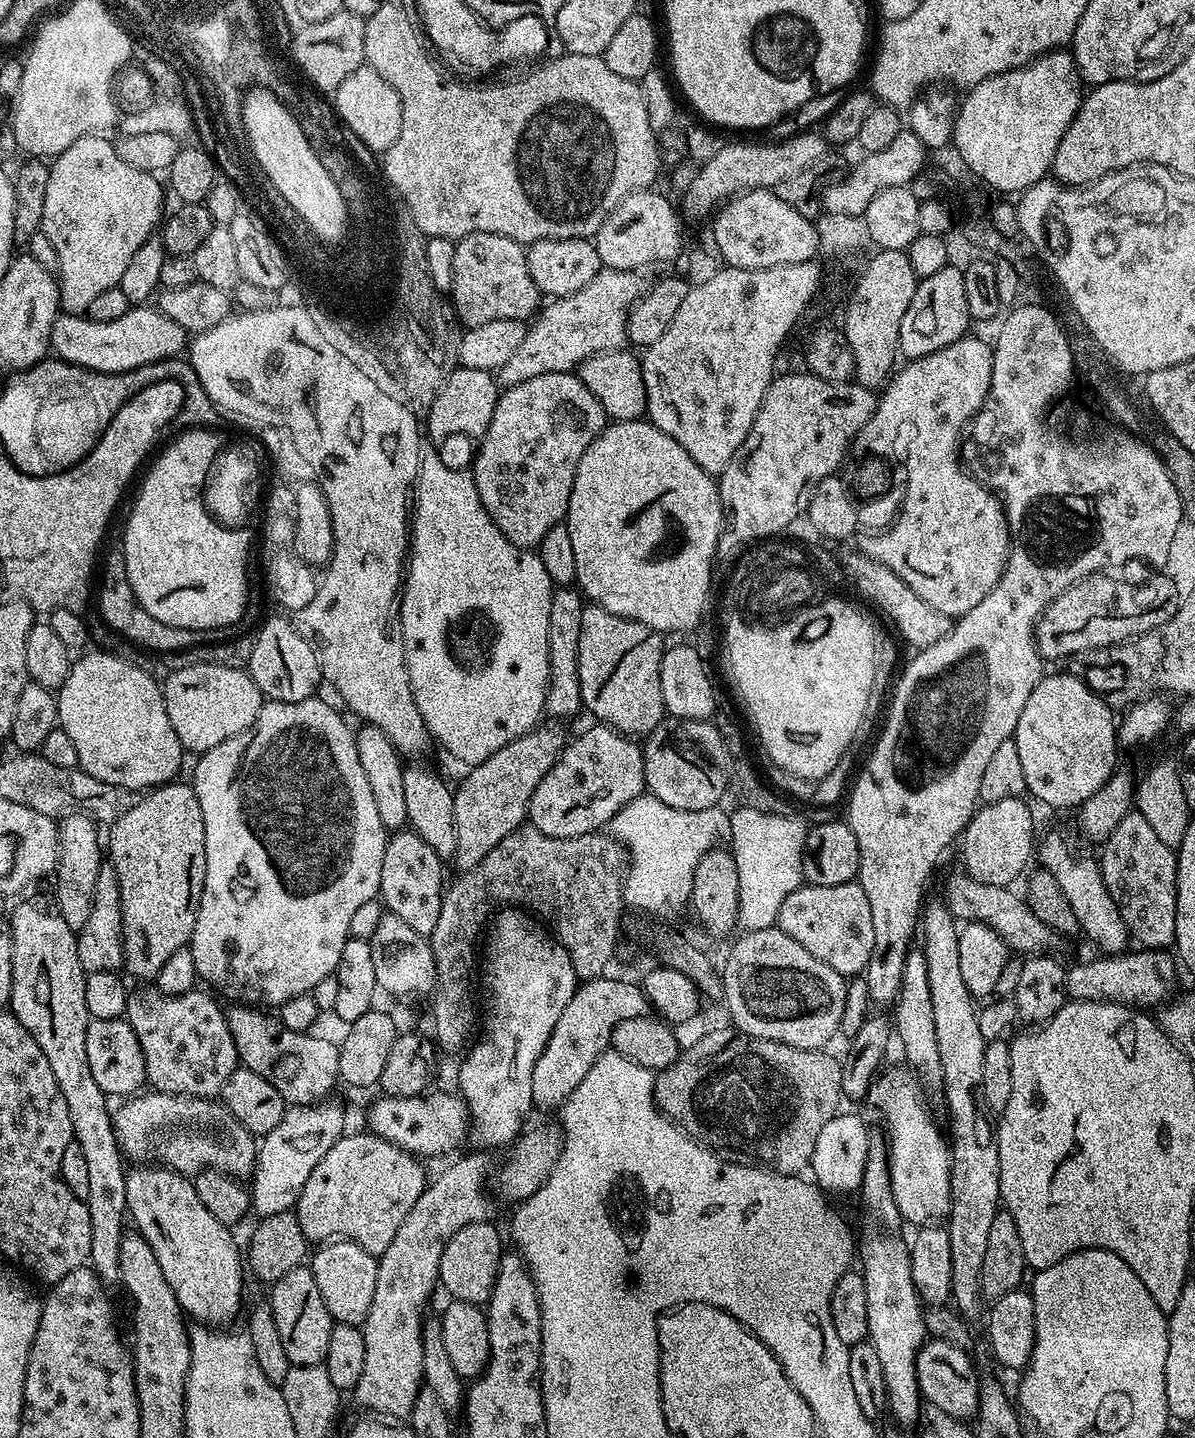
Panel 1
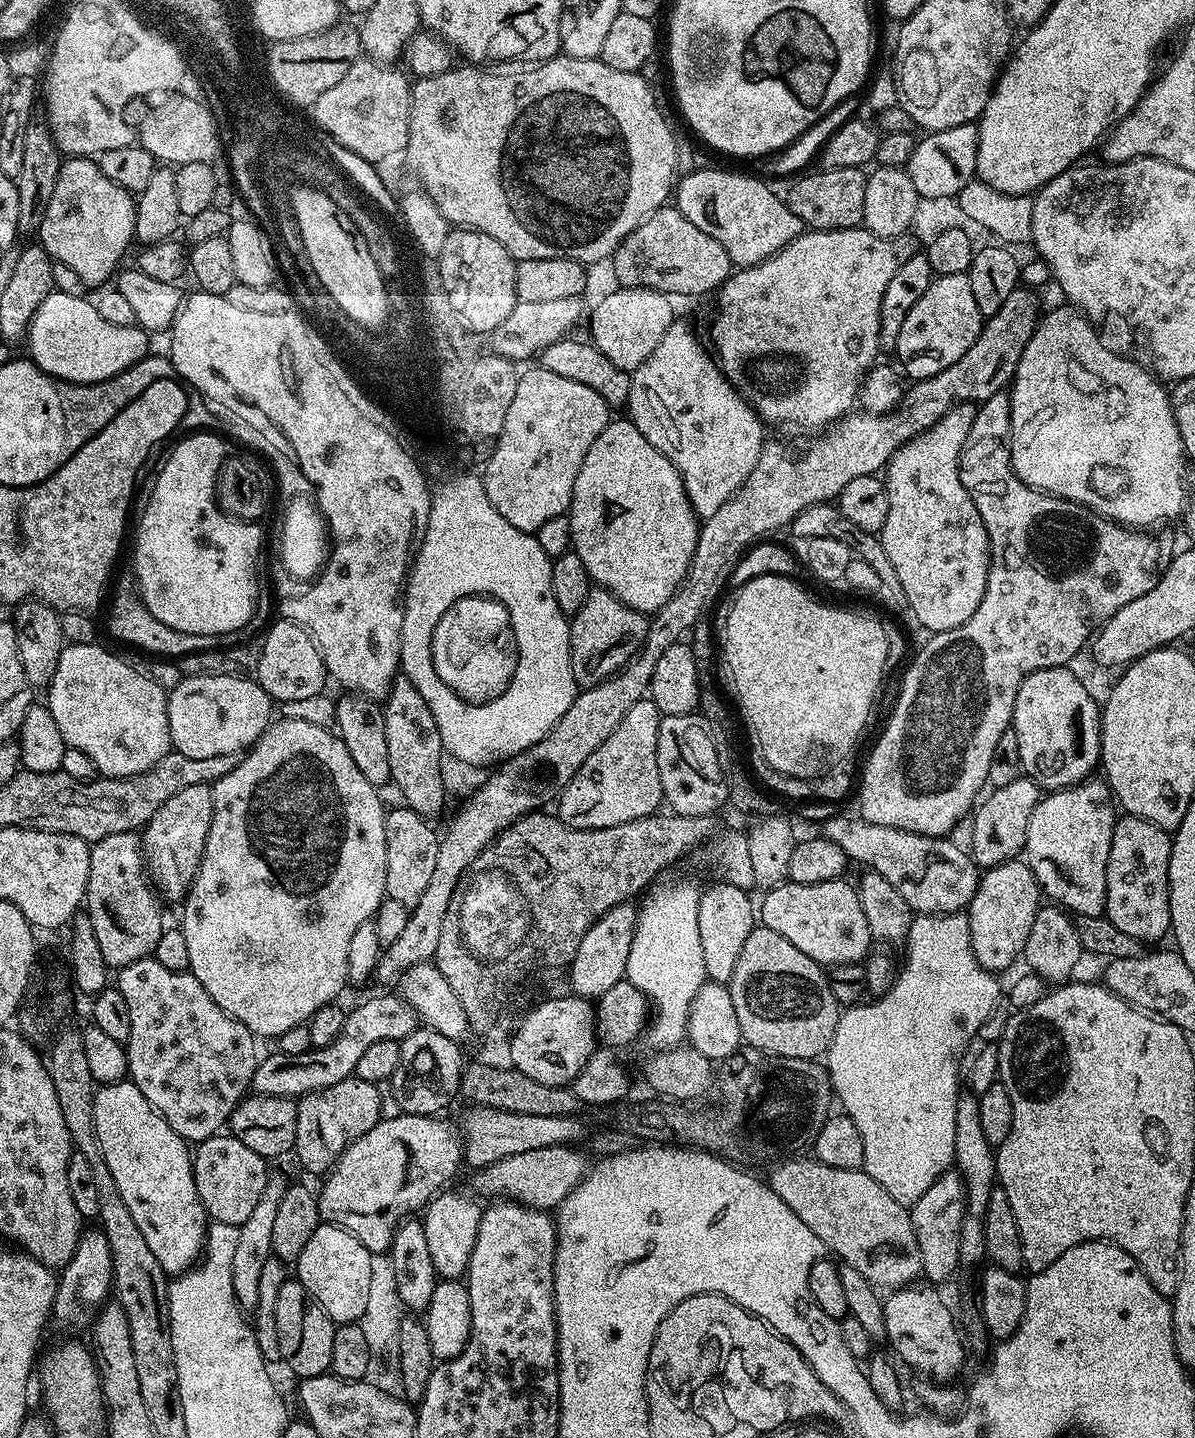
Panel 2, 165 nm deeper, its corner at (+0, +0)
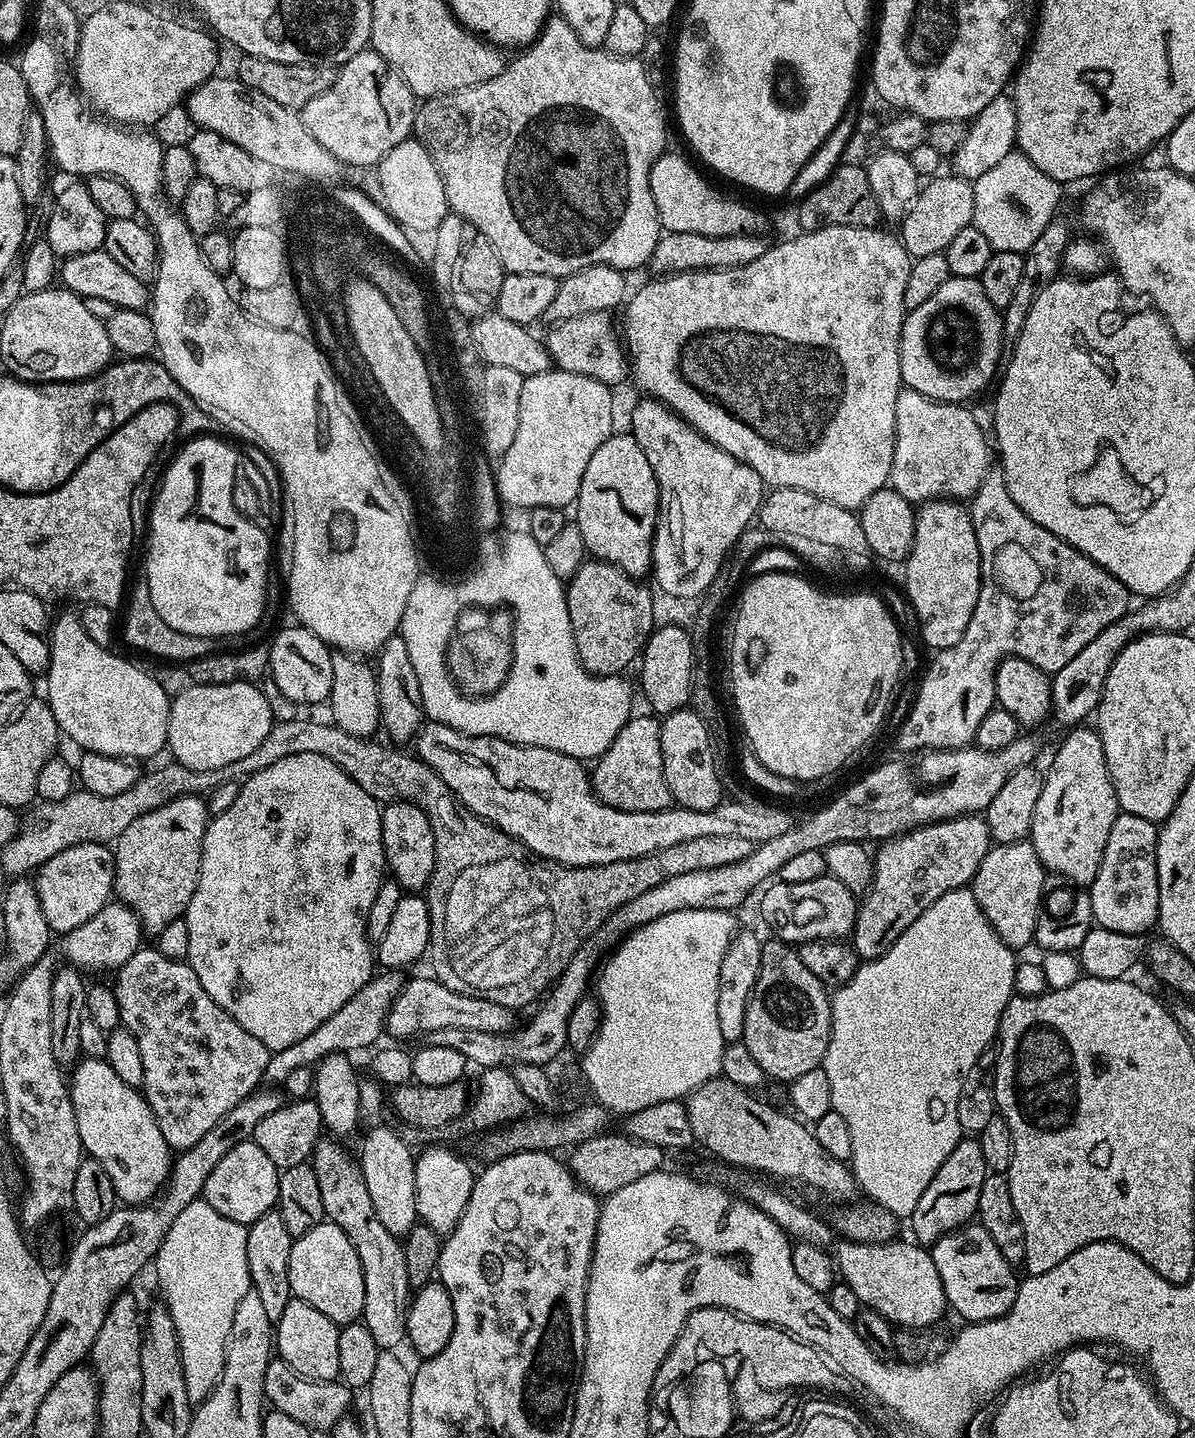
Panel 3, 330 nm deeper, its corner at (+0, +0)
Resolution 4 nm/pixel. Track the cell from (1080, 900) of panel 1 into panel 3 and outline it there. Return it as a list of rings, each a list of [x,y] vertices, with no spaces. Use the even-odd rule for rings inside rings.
[[[1076,726],[1060,744],[1052,769],[1047,769],[1038,806],[1034,806],[1034,822],[1030,842],[1049,873],[1065,876],[1072,886],[1091,886],[1098,874],[1110,826],[1120,812],[1112,779],[1102,750],[1102,738],[1095,727]]]

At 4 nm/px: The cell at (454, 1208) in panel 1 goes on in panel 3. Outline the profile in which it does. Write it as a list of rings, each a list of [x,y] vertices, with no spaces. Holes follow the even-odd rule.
[[[609,1130],[602,1136],[590,1138],[575,1145],[570,1152],[572,1175],[583,1188],[589,1188],[600,1198],[606,1198],[614,1190],[622,1190],[622,1186],[630,1186],[630,1182],[638,1182],[638,1178],[646,1178],[646,1174],[659,1172],[665,1167],[665,1149],[650,1146],[650,1142],[638,1142],[619,1131],[616,1132]]]

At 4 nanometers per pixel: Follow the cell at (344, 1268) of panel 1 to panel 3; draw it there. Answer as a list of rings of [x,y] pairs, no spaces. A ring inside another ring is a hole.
[[[325,1222],[295,1237],[290,1250],[290,1290],[295,1299],[322,1310],[338,1326],[357,1323],[364,1315],[366,1286],[362,1262],[350,1238],[338,1225]]]

